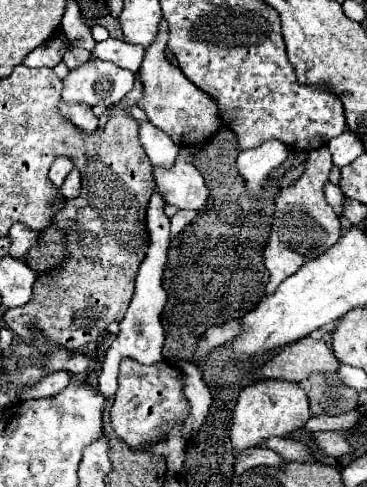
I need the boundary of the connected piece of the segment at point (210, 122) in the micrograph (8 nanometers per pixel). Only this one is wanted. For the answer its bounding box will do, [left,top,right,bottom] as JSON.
[138,17,220,145]

